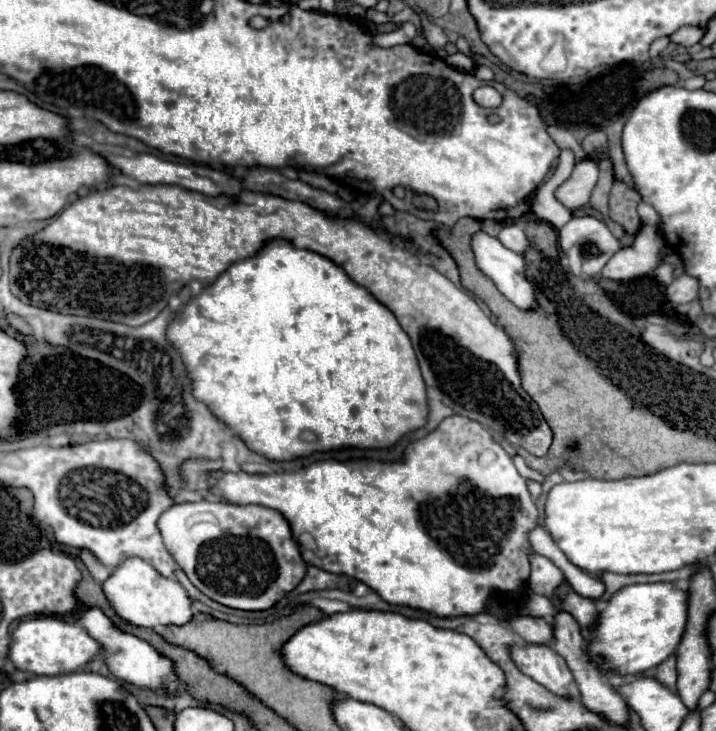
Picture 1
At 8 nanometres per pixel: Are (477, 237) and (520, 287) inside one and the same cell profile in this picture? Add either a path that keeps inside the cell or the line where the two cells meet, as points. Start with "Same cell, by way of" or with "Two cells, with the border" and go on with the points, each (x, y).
Same cell, by way of (497, 271), (515, 292)

